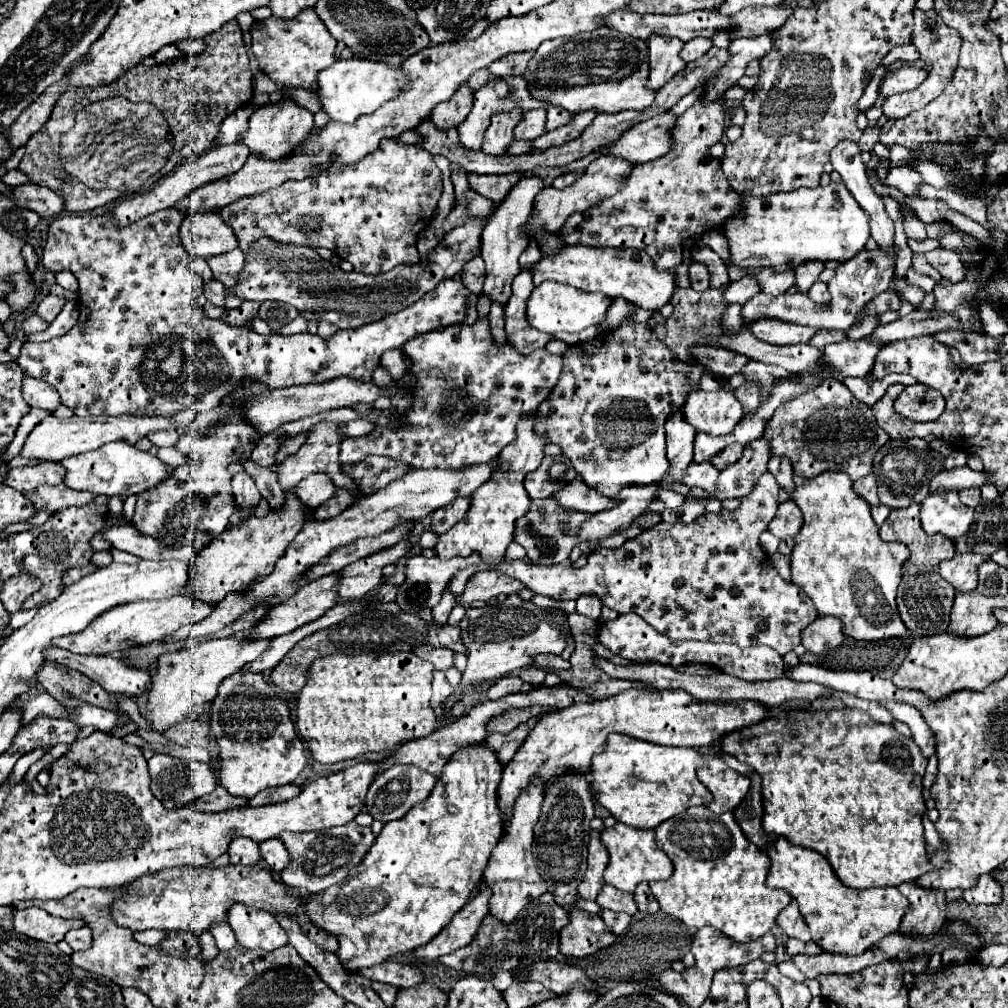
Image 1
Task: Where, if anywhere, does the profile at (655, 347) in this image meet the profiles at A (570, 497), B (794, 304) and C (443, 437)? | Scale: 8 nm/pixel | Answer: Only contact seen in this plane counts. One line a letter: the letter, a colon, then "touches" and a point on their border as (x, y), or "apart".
A: touches (594, 489)
B: apart
C: touches (553, 385)

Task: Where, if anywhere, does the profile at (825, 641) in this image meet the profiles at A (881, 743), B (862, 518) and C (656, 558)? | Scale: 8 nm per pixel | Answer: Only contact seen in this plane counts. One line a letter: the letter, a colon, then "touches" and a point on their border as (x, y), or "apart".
A: apart
B: touches (839, 620)
C: touches (805, 627)

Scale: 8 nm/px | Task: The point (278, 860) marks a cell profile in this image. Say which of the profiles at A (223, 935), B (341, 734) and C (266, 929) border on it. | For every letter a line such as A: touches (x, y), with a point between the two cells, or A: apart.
A: apart
B: apart
C: apart

